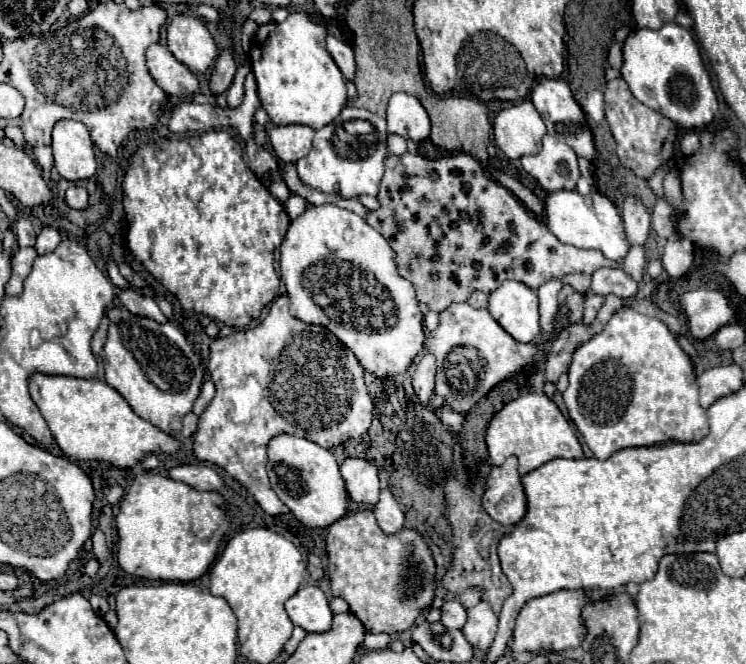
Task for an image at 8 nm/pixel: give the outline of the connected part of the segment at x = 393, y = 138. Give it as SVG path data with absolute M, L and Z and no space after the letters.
M390 133L390 135L388 135L388 151L390 151L392 155L402 155L402 153L406 151L406 139L402 139L400 135Z

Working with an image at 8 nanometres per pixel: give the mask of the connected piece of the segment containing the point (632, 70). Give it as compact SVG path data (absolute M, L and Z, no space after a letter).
M666 23L654 31L636 29L622 43L622 57L622 79L640 103L666 115L682 129L702 129L712 123L718 111L716 93L700 49L688 29L678 23Z

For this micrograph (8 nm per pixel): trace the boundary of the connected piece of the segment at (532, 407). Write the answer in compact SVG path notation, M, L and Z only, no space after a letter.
M542 391L522 395L506 403L488 423L486 445L488 445L488 455L494 467L500 467L504 459L508 459L510 455L516 455L520 461L520 475L526 475L556 457L566 457L566 459L584 457L582 445L578 437L574 435L570 423L554 405L554 401L548 399Z

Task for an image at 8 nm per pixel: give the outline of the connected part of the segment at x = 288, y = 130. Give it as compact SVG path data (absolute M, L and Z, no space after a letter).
M274 125L268 135L276 157L286 163L296 163L300 157L308 155L314 133L316 131L308 125Z

